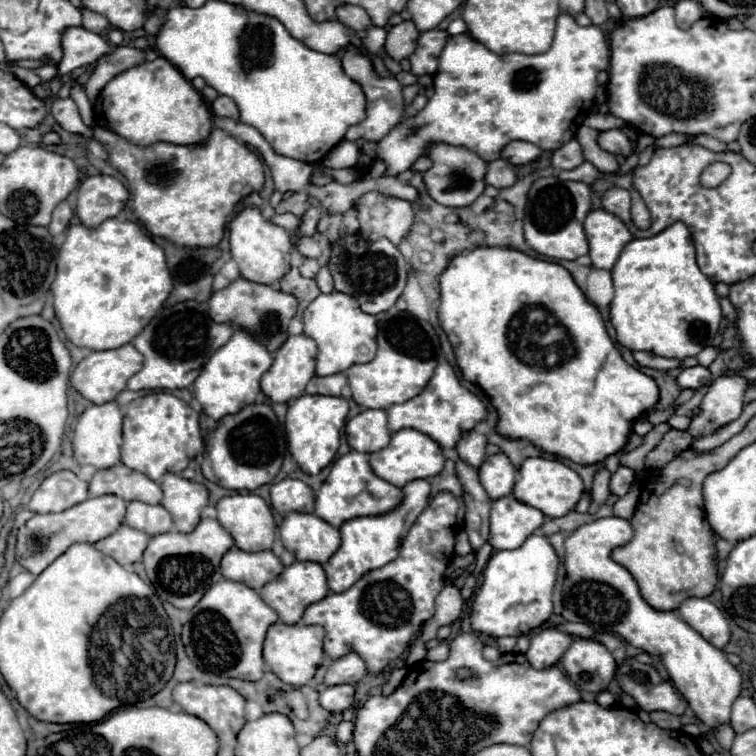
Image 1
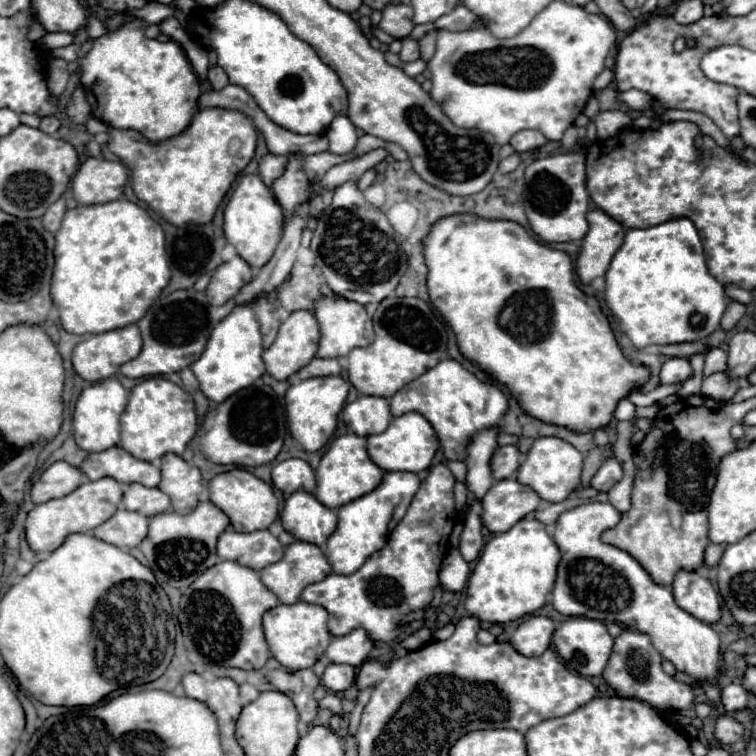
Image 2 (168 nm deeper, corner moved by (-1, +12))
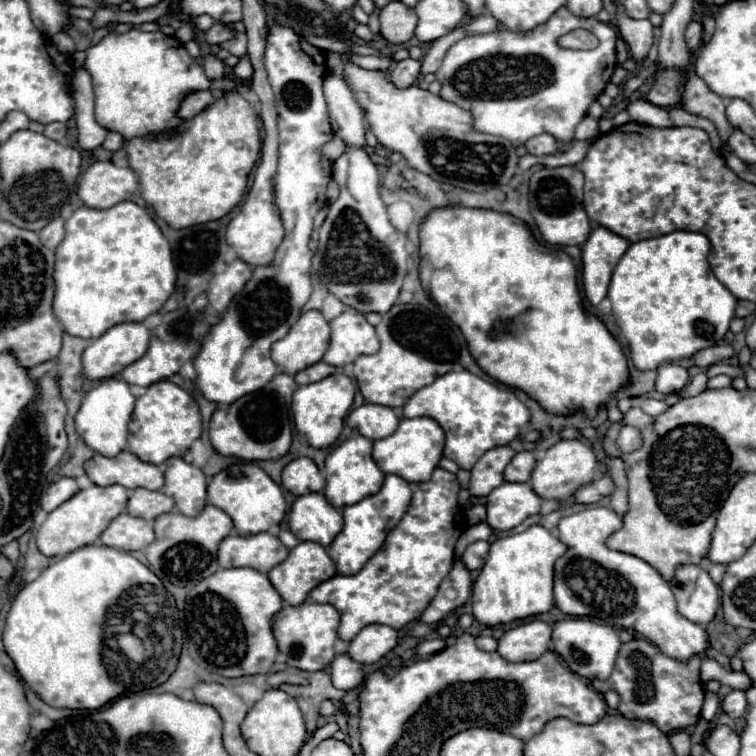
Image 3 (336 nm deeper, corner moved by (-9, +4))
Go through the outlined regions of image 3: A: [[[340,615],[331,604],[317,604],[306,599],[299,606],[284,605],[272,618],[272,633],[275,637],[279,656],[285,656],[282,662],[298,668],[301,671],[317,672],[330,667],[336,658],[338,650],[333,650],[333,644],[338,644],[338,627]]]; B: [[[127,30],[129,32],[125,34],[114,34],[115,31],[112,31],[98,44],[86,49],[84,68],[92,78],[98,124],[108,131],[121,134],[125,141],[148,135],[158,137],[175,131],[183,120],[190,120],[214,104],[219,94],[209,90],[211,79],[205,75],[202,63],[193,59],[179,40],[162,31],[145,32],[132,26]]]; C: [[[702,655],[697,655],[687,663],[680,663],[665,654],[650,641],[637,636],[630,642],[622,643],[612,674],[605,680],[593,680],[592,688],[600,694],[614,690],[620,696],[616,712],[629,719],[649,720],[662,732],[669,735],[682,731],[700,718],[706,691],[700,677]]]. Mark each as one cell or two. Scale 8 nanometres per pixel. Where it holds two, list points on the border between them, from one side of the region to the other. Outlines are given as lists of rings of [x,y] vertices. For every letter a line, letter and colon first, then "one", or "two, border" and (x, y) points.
A: one
B: two, border (208, 89), (193, 91), (180, 104), (177, 113), (183, 119)
C: one

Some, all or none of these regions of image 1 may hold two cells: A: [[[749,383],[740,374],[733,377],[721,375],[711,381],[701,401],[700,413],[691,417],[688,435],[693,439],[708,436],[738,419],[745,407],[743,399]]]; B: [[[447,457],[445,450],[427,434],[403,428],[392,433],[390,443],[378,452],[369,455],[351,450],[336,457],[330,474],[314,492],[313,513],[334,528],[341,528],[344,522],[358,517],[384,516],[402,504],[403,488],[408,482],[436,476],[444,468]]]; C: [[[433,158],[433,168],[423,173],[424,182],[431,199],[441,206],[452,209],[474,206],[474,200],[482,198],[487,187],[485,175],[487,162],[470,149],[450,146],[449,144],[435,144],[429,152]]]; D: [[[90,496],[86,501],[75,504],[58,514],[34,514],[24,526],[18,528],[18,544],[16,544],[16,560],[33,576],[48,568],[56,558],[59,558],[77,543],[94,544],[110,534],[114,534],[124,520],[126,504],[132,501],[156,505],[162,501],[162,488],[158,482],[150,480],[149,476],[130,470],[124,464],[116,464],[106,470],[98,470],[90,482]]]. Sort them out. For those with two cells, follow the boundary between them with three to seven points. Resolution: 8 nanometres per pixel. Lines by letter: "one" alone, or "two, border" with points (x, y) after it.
A: one
B: two, border (369, 455), (368, 463), (371, 469), (378, 476), (402, 489)
C: one
D: two, border (98, 496), (112, 493), (128, 502)

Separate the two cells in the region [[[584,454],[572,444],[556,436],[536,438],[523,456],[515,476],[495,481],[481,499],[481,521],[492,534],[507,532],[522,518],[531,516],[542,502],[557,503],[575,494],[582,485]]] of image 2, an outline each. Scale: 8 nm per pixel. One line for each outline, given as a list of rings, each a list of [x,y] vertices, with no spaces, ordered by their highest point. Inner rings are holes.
[[[542,436],[535,439],[531,449],[523,456],[515,476],[520,484],[534,490],[543,503],[557,503],[575,494],[582,485],[583,463],[584,454],[569,442],[556,436]]]
[[[516,476],[495,481],[481,499],[481,521],[492,534],[507,532],[522,518],[531,516],[542,499],[530,487],[520,484]]]

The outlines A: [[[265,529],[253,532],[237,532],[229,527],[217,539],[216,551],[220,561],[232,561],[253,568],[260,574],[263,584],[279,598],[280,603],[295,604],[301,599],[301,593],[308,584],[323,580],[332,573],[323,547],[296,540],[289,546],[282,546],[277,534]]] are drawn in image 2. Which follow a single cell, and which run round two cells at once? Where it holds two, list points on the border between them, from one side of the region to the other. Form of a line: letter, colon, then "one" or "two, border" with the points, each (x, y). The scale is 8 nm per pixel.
A: two, border (285, 547), (282, 556), (277, 561), (269, 563), (258, 571)

